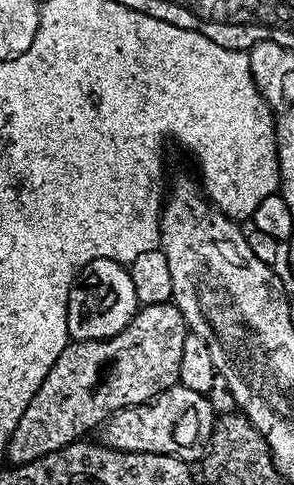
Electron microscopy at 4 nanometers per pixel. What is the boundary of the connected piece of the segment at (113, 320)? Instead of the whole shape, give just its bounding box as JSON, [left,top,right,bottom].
[65,260,138,341]

